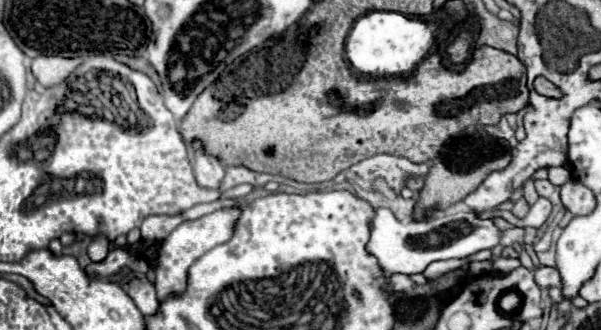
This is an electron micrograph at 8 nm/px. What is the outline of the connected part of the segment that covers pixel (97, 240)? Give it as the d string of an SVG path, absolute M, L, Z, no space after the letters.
M96 234L96 236L92 236L92 242L90 242L90 246L88 246L88 256L90 256L90 260L92 262L102 262L102 260L106 260L106 256L108 256L108 252L110 252L110 240L106 238L106 236L102 236L102 234Z

